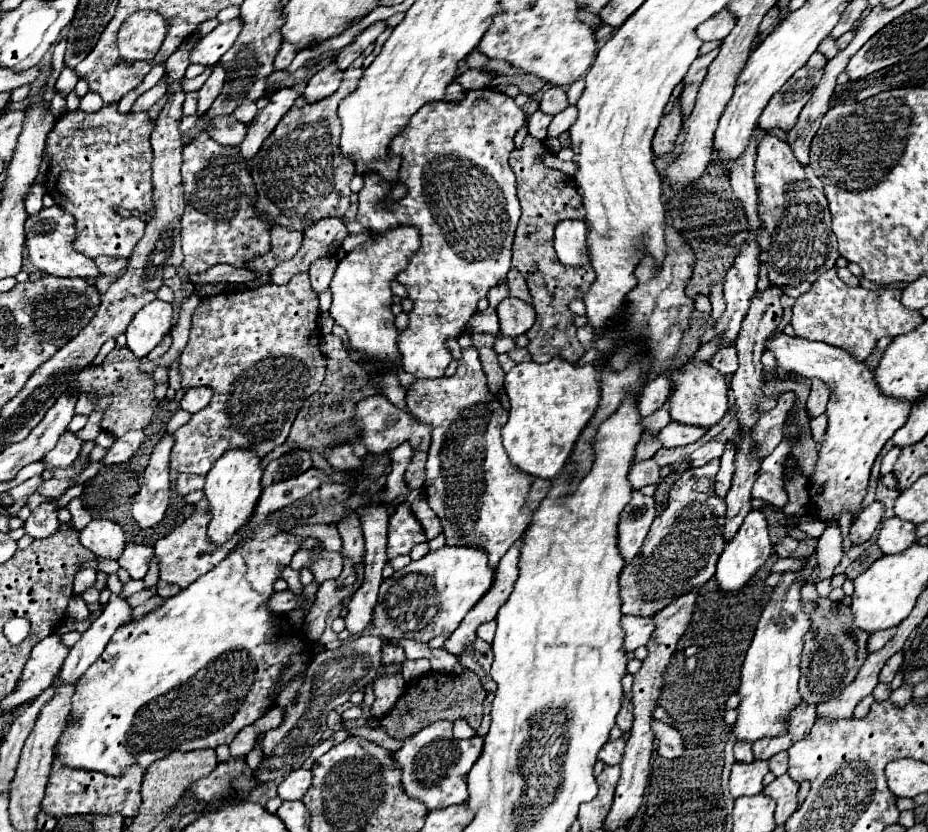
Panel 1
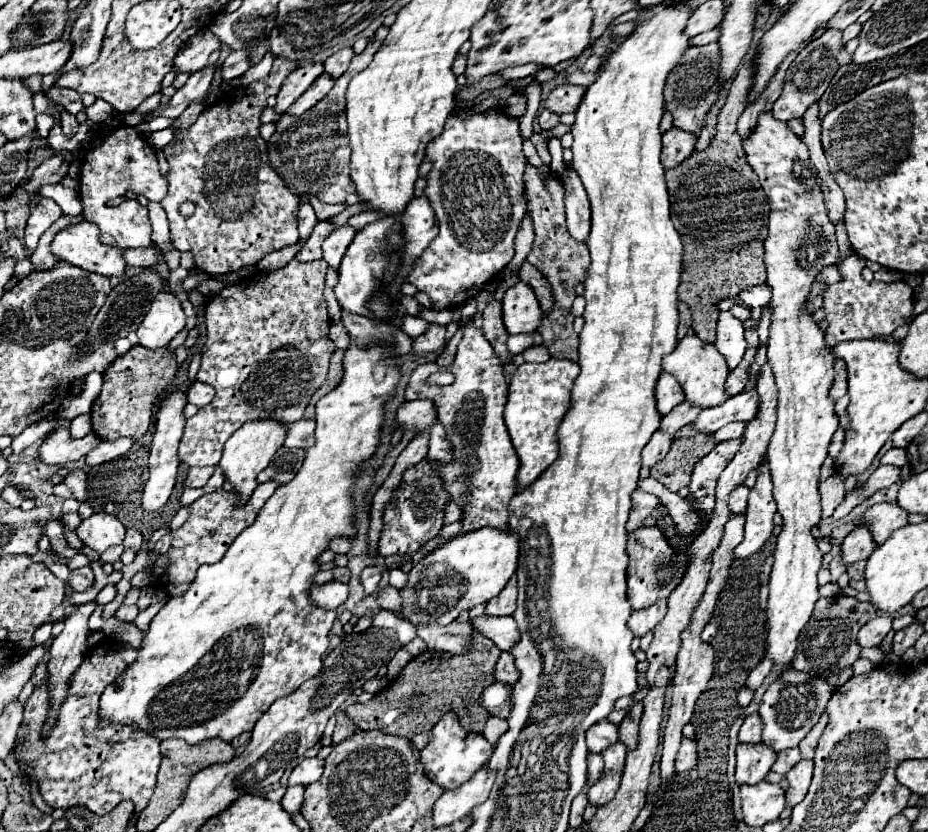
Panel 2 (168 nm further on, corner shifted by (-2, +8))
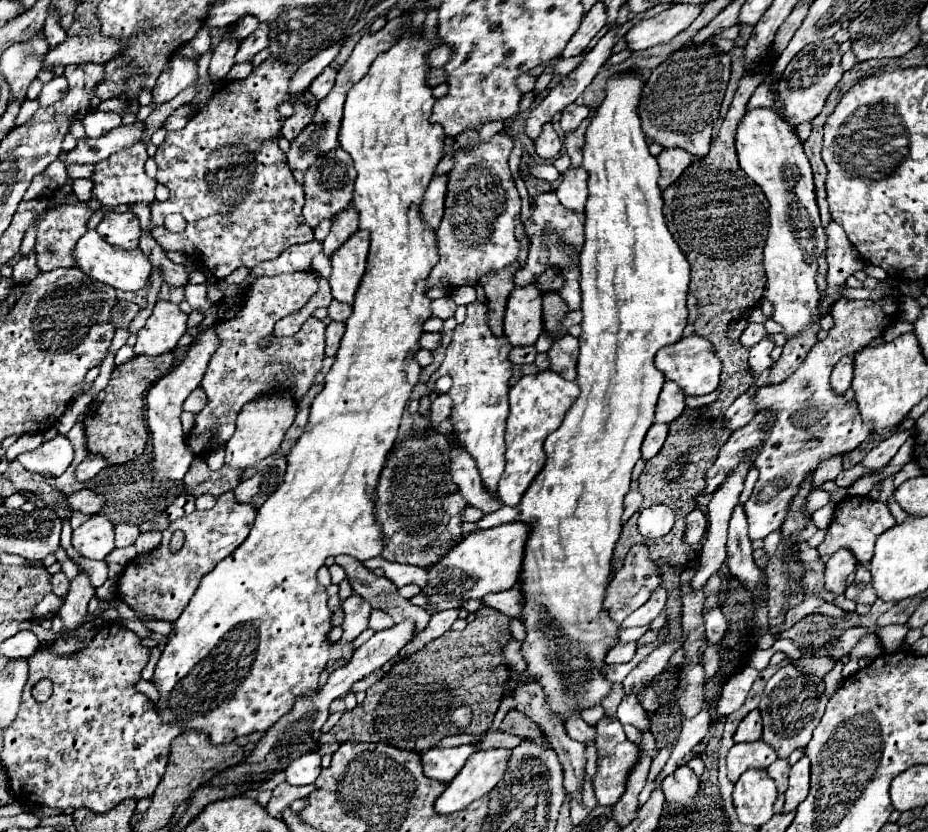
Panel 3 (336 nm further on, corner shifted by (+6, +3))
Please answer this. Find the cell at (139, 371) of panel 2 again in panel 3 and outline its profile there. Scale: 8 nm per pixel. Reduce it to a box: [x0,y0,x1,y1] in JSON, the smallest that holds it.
[84,351,174,463]

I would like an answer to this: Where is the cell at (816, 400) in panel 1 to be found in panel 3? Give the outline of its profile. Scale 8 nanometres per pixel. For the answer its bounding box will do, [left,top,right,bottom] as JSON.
[830,355,852,395]

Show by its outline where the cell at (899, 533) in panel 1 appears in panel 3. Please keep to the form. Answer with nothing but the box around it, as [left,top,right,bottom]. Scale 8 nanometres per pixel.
[818,497,896,563]

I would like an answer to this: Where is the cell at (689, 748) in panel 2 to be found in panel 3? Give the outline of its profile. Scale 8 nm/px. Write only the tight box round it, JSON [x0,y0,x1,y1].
[662,765,698,811]

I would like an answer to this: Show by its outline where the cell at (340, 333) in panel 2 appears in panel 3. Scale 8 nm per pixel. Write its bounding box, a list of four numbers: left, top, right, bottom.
[326,321,344,355]

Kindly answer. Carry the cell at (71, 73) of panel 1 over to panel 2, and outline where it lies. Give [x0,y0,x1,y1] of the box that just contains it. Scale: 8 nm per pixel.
[44,86,86,114]

